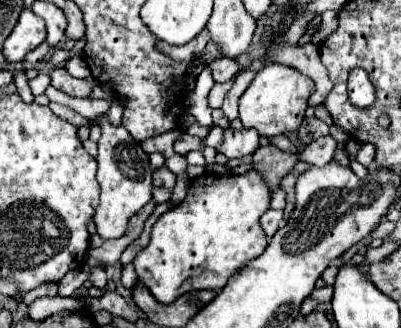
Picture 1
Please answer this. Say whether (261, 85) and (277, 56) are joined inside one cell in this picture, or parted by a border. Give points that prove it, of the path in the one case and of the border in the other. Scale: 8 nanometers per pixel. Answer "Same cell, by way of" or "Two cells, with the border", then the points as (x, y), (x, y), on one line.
Two cells, with the border (268, 62), (282, 63), (289, 65), (289, 67), (294, 67), (297, 71), (304, 73), (314, 81), (315, 90), (313, 97), (308, 100), (308, 105)

